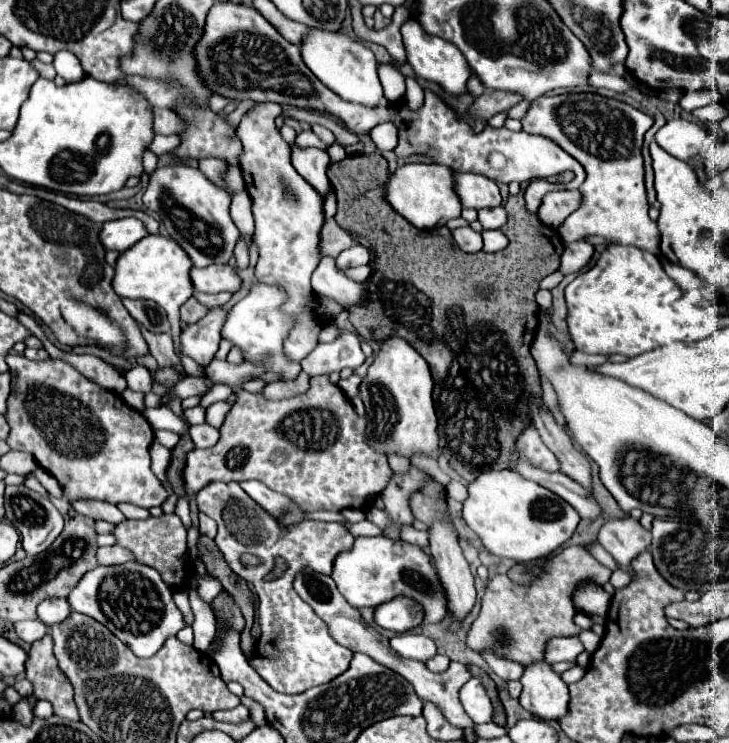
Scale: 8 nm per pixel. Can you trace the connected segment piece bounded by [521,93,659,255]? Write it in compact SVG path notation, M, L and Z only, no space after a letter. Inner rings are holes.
M565 93L543 95L533 101L521 123L527 133L549 135L551 141L573 155L587 171L587 179L579 187L583 203L559 227L565 243L579 241L585 235L599 235L617 245L633 245L653 255L659 253L659 229L649 219L641 157L643 135L653 125L649 115L597 93Z

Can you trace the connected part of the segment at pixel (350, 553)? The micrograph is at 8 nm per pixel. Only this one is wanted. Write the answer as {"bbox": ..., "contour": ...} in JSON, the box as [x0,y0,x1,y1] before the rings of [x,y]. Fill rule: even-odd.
{"bbox":[333,537,449,625],"contour":[[[355,537],[351,549],[339,553],[333,561],[333,581],[341,595],[353,607],[377,607],[395,597],[409,597],[423,609],[423,625],[441,623],[449,617],[445,589],[437,577],[431,557],[407,541],[393,541],[389,537]]]}

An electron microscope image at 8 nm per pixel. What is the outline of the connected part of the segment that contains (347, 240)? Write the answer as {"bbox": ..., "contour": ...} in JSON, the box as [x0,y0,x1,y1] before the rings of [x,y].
{"bbox":[319,217,355,259],"contour":[[[333,217],[325,219],[325,223],[321,227],[321,241],[319,241],[321,257],[337,259],[337,255],[341,251],[349,249],[351,245],[355,245],[355,239],[351,237],[351,233],[345,231],[343,227],[339,227]]]}

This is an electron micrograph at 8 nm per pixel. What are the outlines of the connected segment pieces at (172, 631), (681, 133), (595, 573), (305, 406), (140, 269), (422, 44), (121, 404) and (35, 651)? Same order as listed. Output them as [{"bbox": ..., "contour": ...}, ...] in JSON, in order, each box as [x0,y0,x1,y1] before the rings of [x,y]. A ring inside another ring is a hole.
[{"bbox":[67,561,183,657],"contour":[[[129,561],[113,567],[95,567],[67,597],[73,611],[85,613],[103,623],[115,637],[119,637],[137,657],[153,657],[167,637],[177,635],[183,627],[183,615],[173,603],[173,593],[161,581],[161,575],[147,565]]]},{"bbox":[655,119,705,161],"contour":[[[671,119],[667,121],[655,135],[659,147],[663,147],[669,155],[687,161],[689,157],[699,153],[699,147],[705,139],[705,129],[685,121],[685,119]]]},{"bbox":[465,547,611,667],"contour":[[[565,547],[557,555],[549,557],[541,565],[541,573],[533,577],[529,585],[519,585],[509,579],[507,573],[495,575],[481,601],[481,611],[467,631],[465,645],[475,653],[495,653],[497,657],[511,659],[523,667],[529,667],[543,657],[543,647],[549,637],[569,637],[581,631],[575,625],[575,607],[571,601],[571,593],[577,583],[593,581],[598,585],[607,583],[611,577],[611,569],[603,567],[597,559],[593,559],[585,547]]]},{"bbox":[175,375,391,527],"contour":[[[327,375],[311,377],[309,391],[295,395],[291,399],[283,401],[267,401],[259,393],[247,393],[237,391],[237,399],[227,413],[223,425],[221,425],[221,439],[215,447],[209,449],[193,449],[187,453],[185,469],[183,469],[183,495],[179,495],[175,513],[183,519],[187,527],[191,527],[189,517],[189,497],[197,493],[207,483],[213,481],[247,481],[257,479],[263,481],[269,489],[285,493],[287,497],[293,497],[297,505],[301,505],[305,511],[343,511],[347,507],[367,511],[369,495],[379,495],[389,477],[391,467],[387,463],[387,455],[375,451],[365,437],[365,419],[359,417],[349,403],[349,397],[329,381]]]},{"bbox":[113,235,204,376],"contour":[[[147,235],[141,241],[137,241],[131,249],[123,251],[117,259],[115,265],[115,277],[113,277],[113,289],[115,293],[123,299],[146,299],[155,301],[157,305],[161,305],[164,311],[169,313],[169,322],[171,325],[170,334],[172,336],[175,353],[181,359],[183,368],[188,376],[204,375],[204,368],[192,360],[190,357],[181,355],[179,349],[179,341],[181,334],[179,309],[191,295],[193,295],[193,285],[189,281],[189,269],[191,269],[191,261],[187,257],[187,253],[169,237],[163,235]]]},{"bbox":[401,18,473,95],"contour":[[[410,18],[401,26],[401,34],[407,51],[407,63],[413,67],[417,77],[437,83],[449,95],[467,93],[467,81],[473,75],[473,69],[469,67],[465,55],[455,45],[451,45],[449,41],[443,41],[439,37],[427,35],[413,18]]]},{"bbox":[5,353,169,509],"contour":[[[11,353],[5,361],[13,377],[13,389],[7,399],[7,421],[11,425],[7,443],[15,451],[31,453],[37,463],[57,479],[65,493],[65,499],[101,499],[113,505],[129,501],[133,505],[149,509],[161,505],[169,497],[163,483],[153,475],[149,467],[149,447],[153,443],[151,425],[115,391],[89,381],[63,359],[49,357],[45,361],[31,361],[23,355]]]},{"bbox":[25,633,79,721],"contour":[[[49,633],[31,645],[25,667],[27,679],[33,683],[33,695],[37,699],[49,701],[55,709],[55,715],[77,721],[79,713],[73,701],[73,687],[57,667],[57,659],[53,655],[53,639]]]}]

